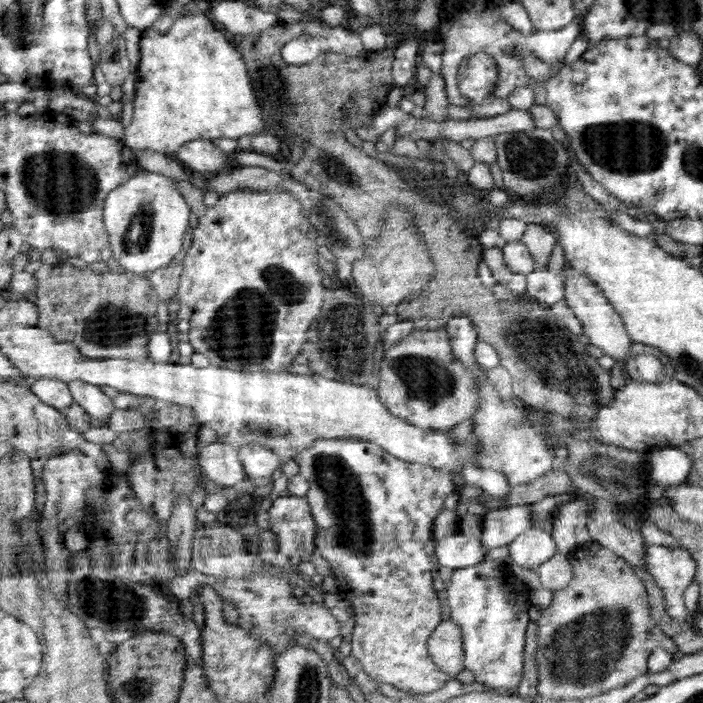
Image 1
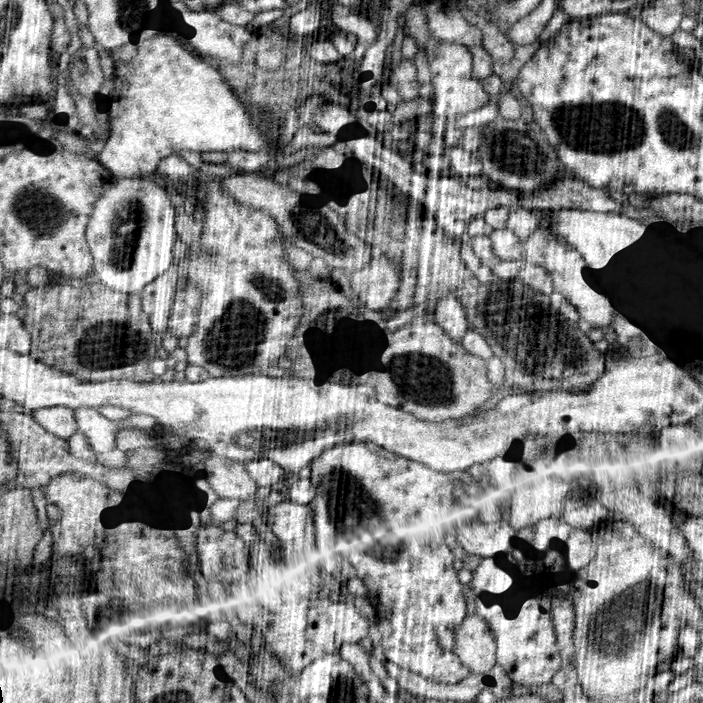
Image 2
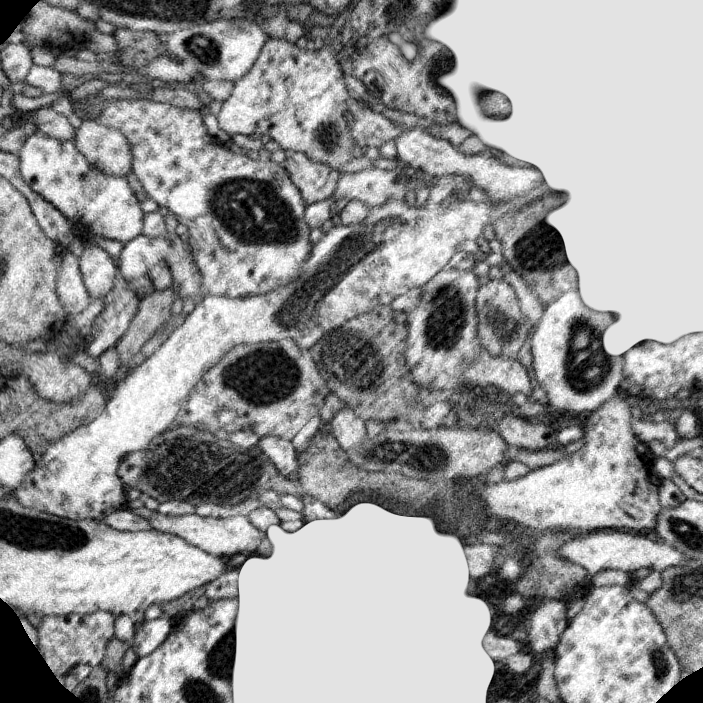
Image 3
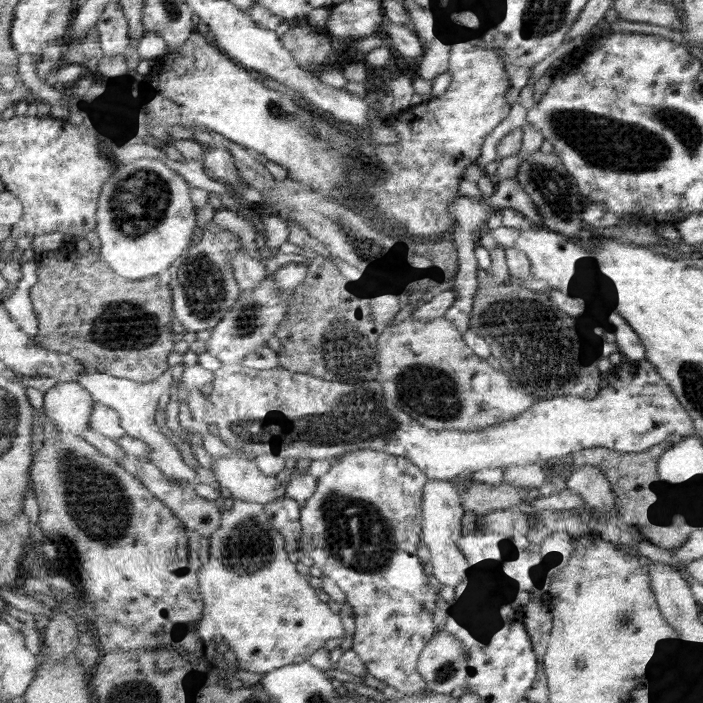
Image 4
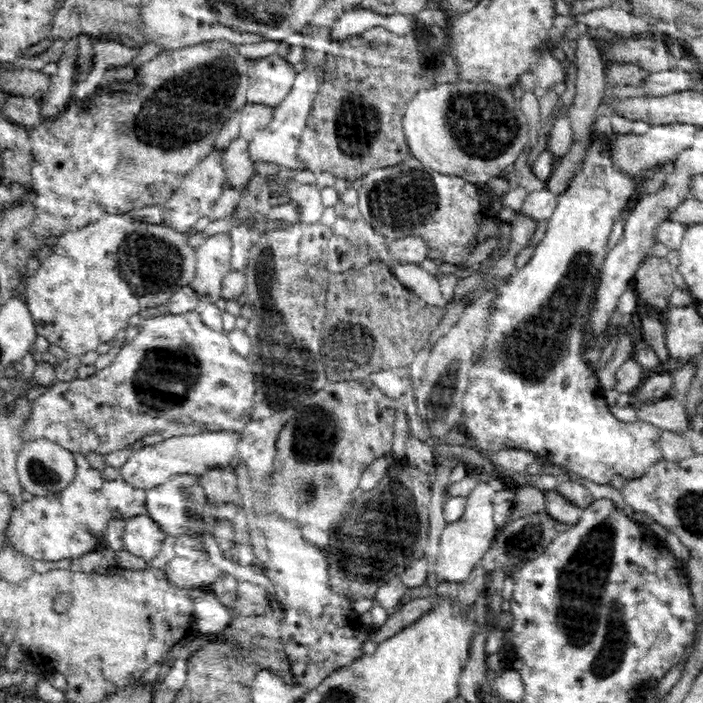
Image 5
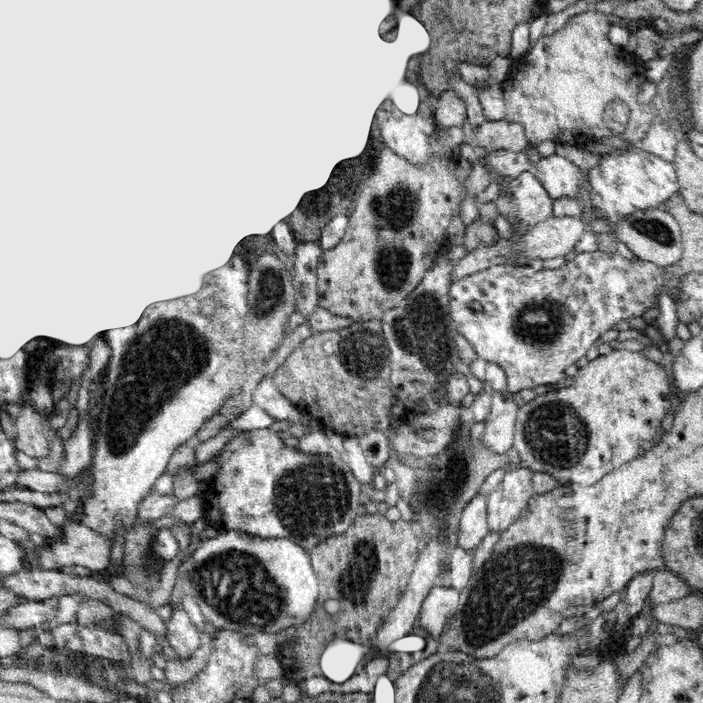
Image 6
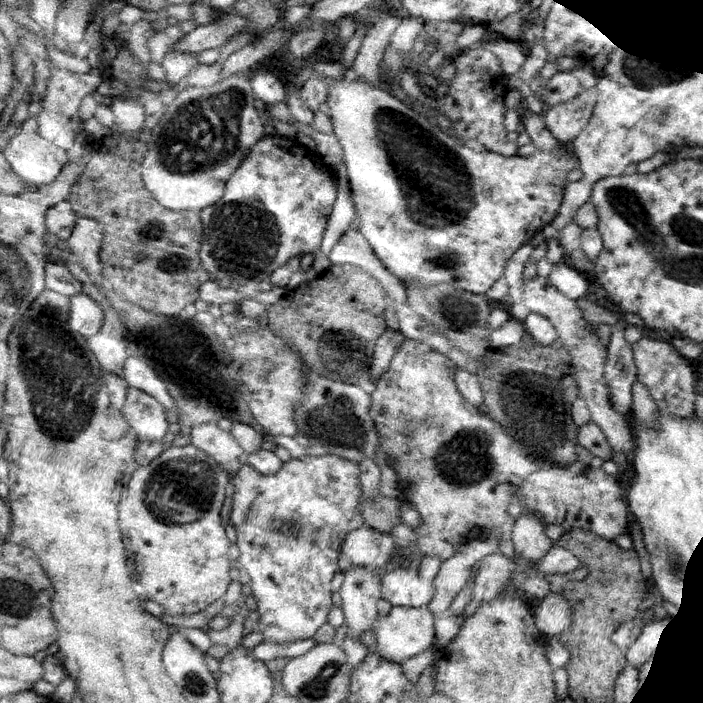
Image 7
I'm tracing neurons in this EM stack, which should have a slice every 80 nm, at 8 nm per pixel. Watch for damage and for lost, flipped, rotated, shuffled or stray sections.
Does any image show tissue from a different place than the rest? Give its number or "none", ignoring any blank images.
none

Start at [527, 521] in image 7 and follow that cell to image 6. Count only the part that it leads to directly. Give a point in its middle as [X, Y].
[451, 110]

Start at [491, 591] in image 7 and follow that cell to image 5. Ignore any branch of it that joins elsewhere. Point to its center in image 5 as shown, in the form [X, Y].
[180, 571]

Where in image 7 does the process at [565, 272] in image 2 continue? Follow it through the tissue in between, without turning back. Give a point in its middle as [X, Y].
[540, 297]

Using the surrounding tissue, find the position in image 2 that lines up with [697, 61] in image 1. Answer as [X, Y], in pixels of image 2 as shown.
[667, 36]

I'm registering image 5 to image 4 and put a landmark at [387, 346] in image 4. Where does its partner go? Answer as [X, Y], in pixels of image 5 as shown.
[360, 386]

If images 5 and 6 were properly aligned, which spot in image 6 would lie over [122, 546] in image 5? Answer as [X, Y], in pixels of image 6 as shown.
[570, 163]

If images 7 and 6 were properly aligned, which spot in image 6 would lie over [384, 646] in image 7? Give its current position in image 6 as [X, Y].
[589, 193]

